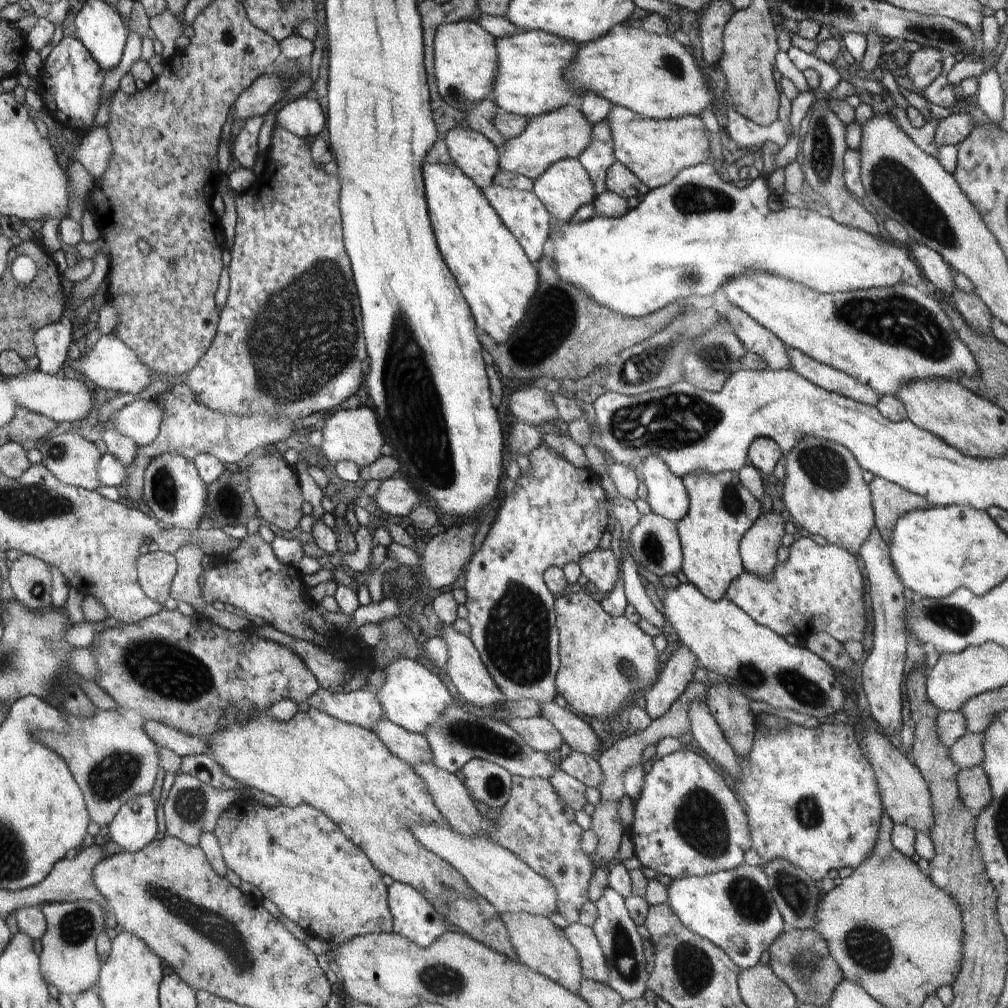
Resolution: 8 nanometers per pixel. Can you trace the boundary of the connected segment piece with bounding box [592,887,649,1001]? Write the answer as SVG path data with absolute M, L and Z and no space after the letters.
M607 887L602 897L594 904L597 906L598 916L592 928L610 969L609 986L625 1001L642 998L646 992L649 973L646 970L646 957L642 951L642 937L636 931L635 922L630 918L625 898Z

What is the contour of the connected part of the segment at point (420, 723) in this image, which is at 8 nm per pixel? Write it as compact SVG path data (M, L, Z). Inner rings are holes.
M402 657L390 663L384 670L387 672L387 679L379 691L373 692L381 702L385 718L411 733L423 735L429 725L453 702L439 676L418 661Z

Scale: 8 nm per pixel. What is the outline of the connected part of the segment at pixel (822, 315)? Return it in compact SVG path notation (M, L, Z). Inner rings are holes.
M751 273L745 277L739 279L732 279L721 286L724 292L727 294L727 299L741 308L746 314L749 314L754 320L758 321L764 328L767 328L770 332L773 332L784 344L790 348L798 349L806 356L821 362L822 364L831 366L838 369L840 372L845 372L848 376L851 376L854 380L872 387L880 396L890 395L895 396L898 394L900 387L911 383L912 381L927 381L934 379L952 380L957 379L960 374L967 377L975 377L979 373L979 368L972 353L969 352L968 347L960 340L957 332L954 330L952 323L941 304L936 302L929 294L925 292L922 287L915 287L907 284L897 284L893 287L884 287L881 289L870 289L863 291L852 291L847 293L836 293L823 295L807 286L794 281L776 276L770 273Z

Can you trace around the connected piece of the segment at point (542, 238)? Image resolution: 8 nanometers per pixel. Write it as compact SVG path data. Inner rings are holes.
M492 185L482 190L492 208L498 213L504 226L516 237L526 256L533 262L543 257L542 246L546 244L551 231L553 218L532 191L509 189L500 185Z

